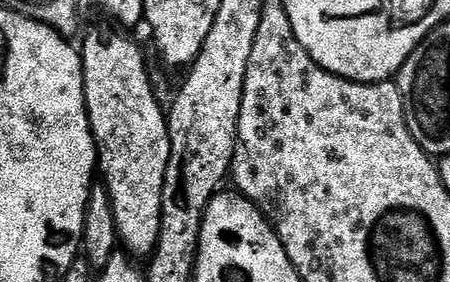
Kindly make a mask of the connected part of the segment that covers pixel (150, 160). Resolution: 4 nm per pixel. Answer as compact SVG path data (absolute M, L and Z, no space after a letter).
M95 28L81 43L87 117L95 139L97 168L113 206L118 239L132 257L147 258L155 251L161 234L161 194L169 162L167 117L164 105L162 108L155 97L142 50L122 36L127 34L111 28Z

